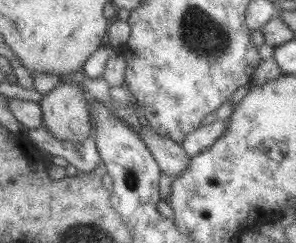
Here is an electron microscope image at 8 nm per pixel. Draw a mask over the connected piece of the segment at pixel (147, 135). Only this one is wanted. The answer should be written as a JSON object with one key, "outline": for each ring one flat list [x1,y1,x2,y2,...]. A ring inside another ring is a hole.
{"outline":[[141,126,139,134,159,164,160,170,169,175,172,181,189,167,191,157,180,143,157,133,153,128]]}

